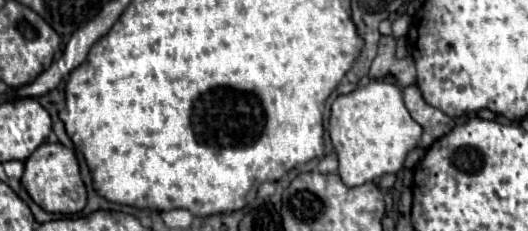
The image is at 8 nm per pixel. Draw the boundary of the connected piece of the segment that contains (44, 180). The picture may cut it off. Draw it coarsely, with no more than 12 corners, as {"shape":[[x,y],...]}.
{"shape":[[42,144],[22,186],[46,212],[76,214],[86,188],[74,150]]}

